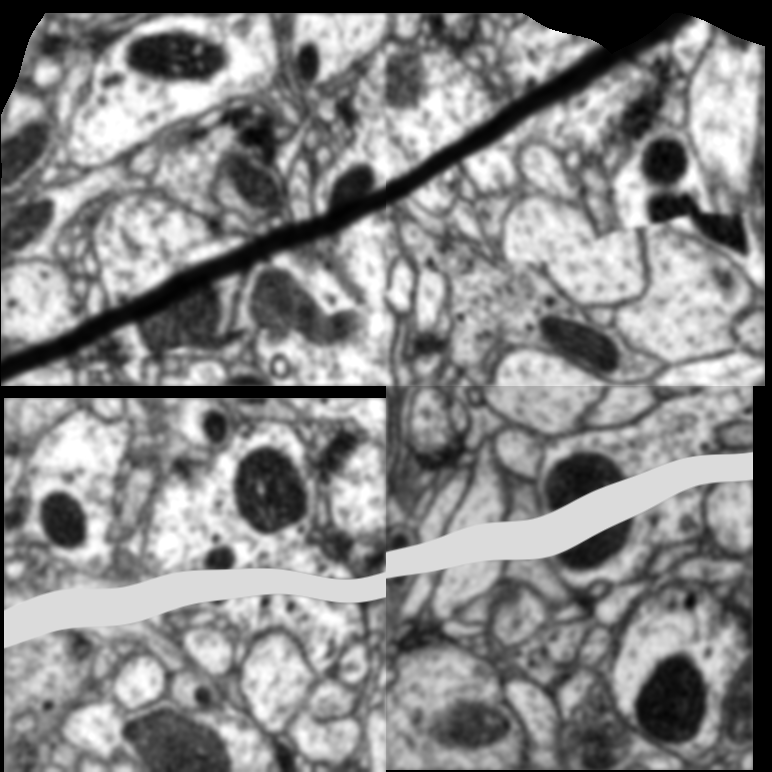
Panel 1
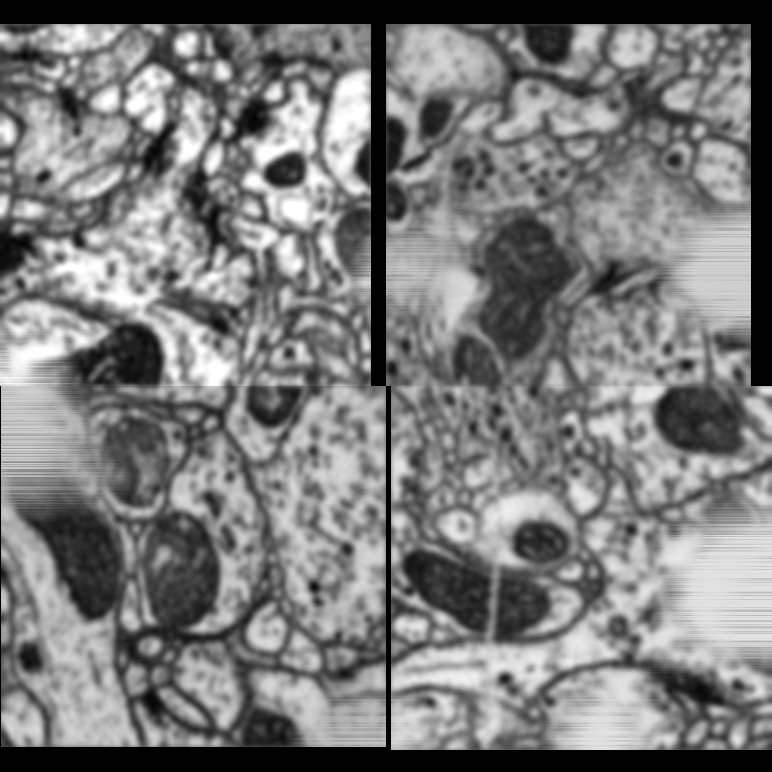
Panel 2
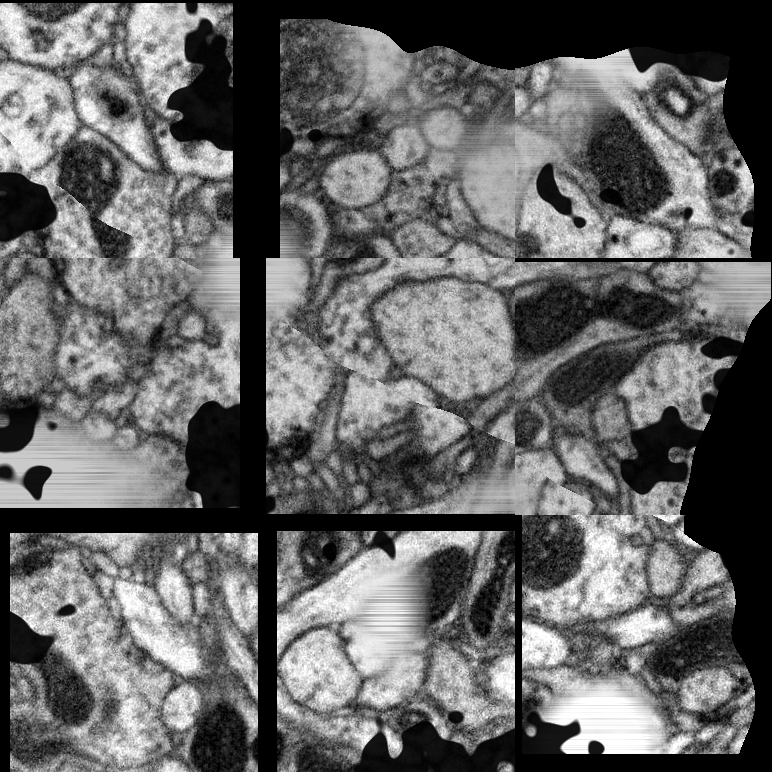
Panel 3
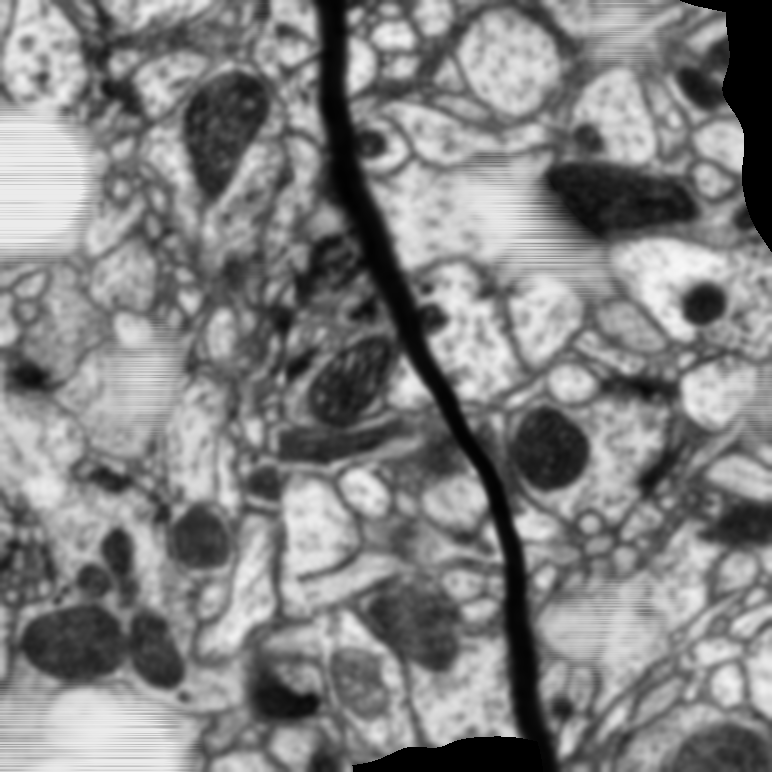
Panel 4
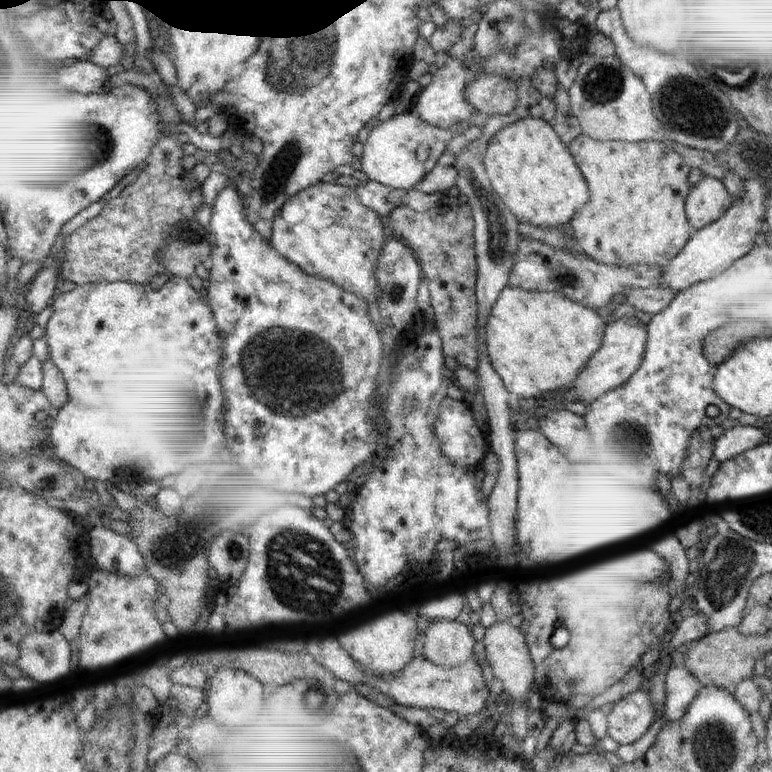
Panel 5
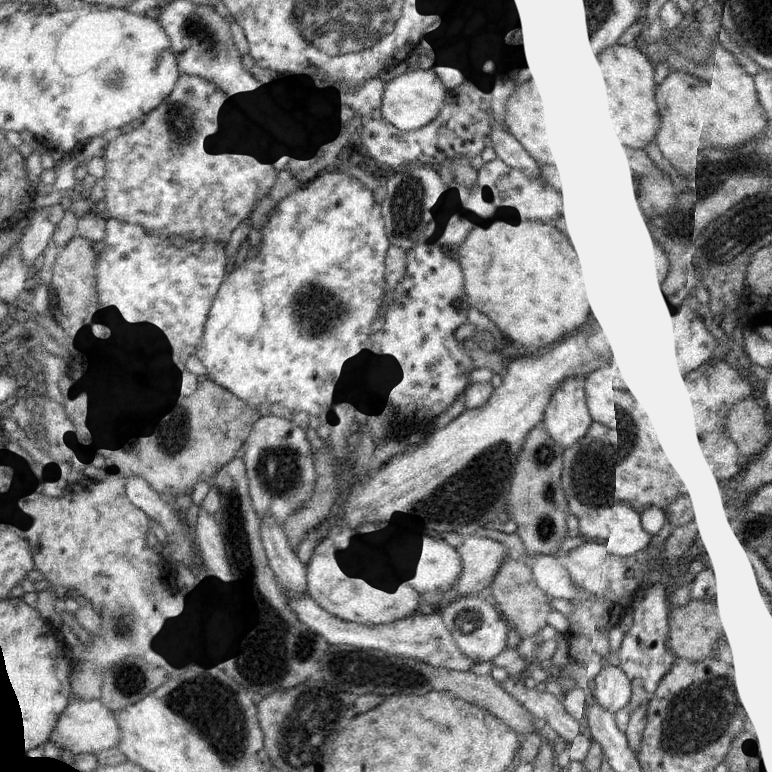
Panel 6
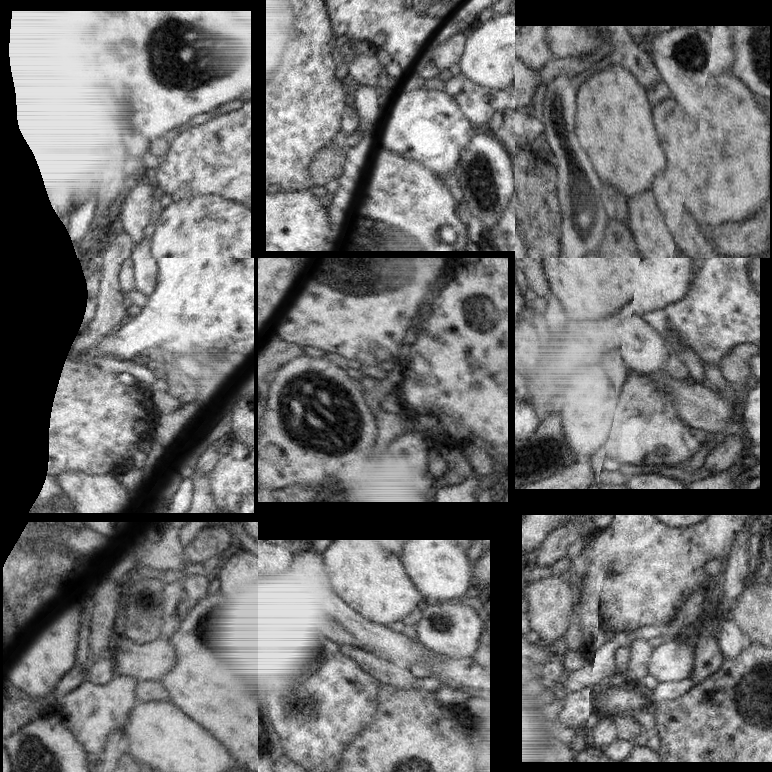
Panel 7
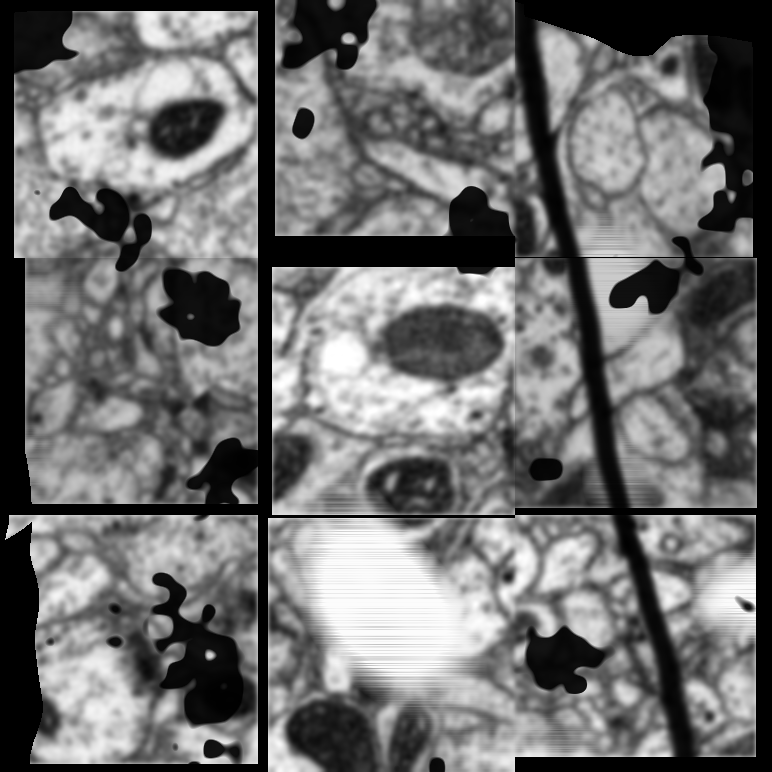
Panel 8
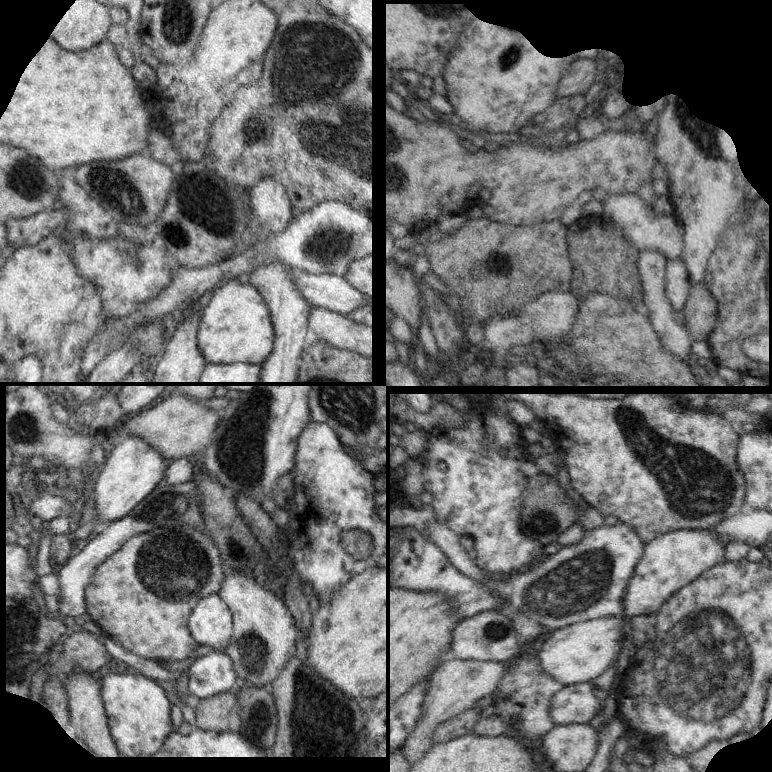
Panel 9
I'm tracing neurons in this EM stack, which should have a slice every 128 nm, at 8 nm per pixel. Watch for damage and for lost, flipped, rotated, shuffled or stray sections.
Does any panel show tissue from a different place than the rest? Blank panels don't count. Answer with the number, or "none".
2

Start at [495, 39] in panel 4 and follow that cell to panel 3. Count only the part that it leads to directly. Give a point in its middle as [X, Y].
[512, 187]

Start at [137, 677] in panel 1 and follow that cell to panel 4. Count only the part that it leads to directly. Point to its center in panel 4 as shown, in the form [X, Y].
[213, 600]

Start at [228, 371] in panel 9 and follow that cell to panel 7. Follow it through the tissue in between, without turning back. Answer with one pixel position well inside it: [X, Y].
[434, 561]

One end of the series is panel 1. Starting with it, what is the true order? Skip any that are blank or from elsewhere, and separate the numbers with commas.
1, 5, 7, 8, 6, 3, 9, 4

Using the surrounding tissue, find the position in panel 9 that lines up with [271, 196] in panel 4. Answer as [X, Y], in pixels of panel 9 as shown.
[602, 487]

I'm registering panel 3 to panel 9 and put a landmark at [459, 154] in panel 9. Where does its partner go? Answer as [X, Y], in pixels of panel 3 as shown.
[15, 595]

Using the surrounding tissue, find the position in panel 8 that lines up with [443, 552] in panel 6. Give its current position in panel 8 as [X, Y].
[522, 550]

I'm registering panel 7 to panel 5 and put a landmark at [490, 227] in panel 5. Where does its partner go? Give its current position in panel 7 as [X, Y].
[573, 189]

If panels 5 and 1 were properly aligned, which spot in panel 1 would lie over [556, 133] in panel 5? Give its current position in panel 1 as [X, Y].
[591, 216]

